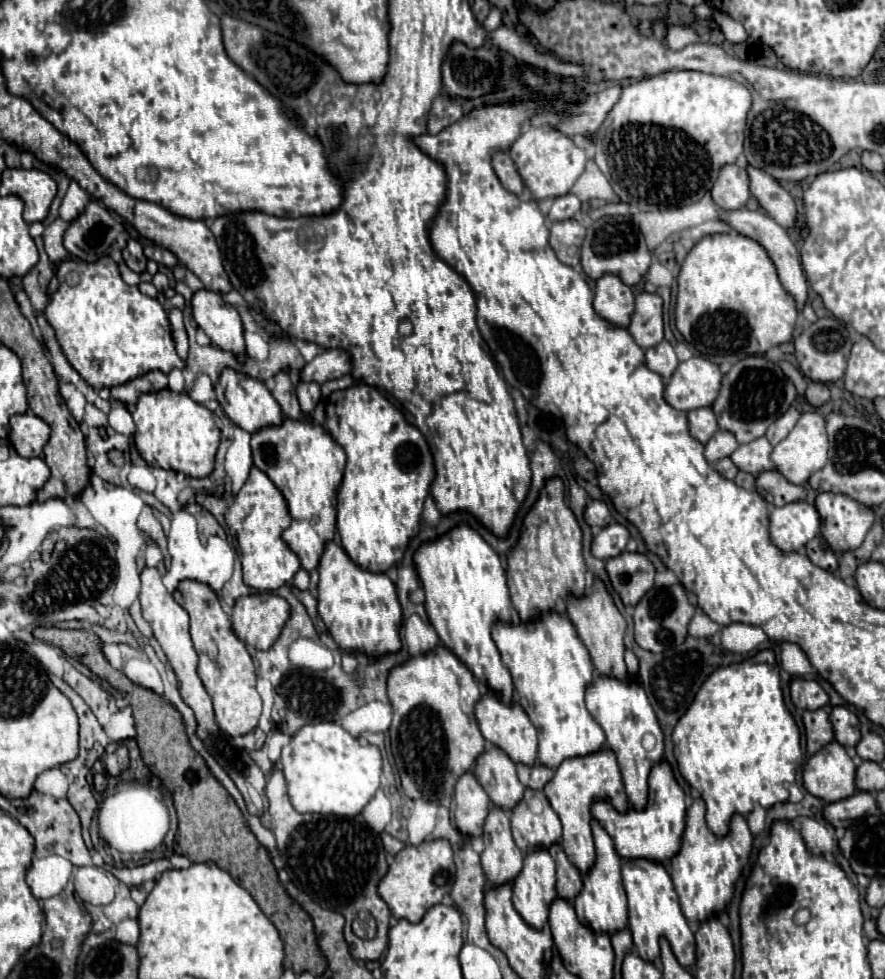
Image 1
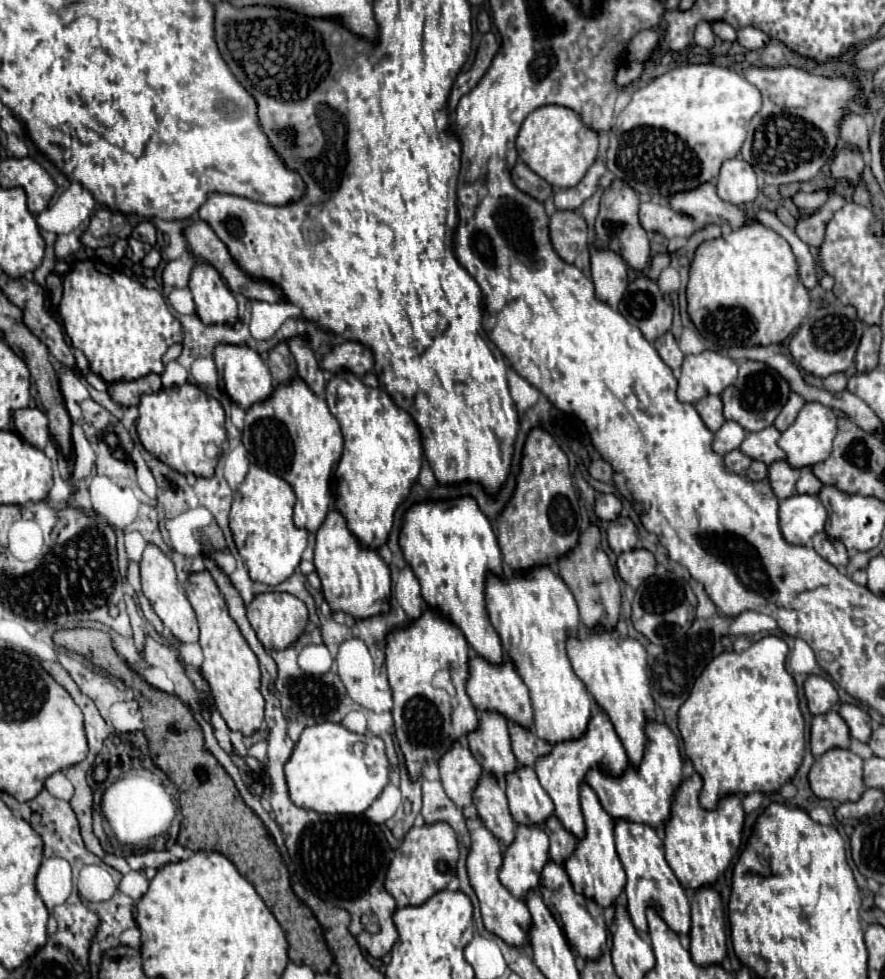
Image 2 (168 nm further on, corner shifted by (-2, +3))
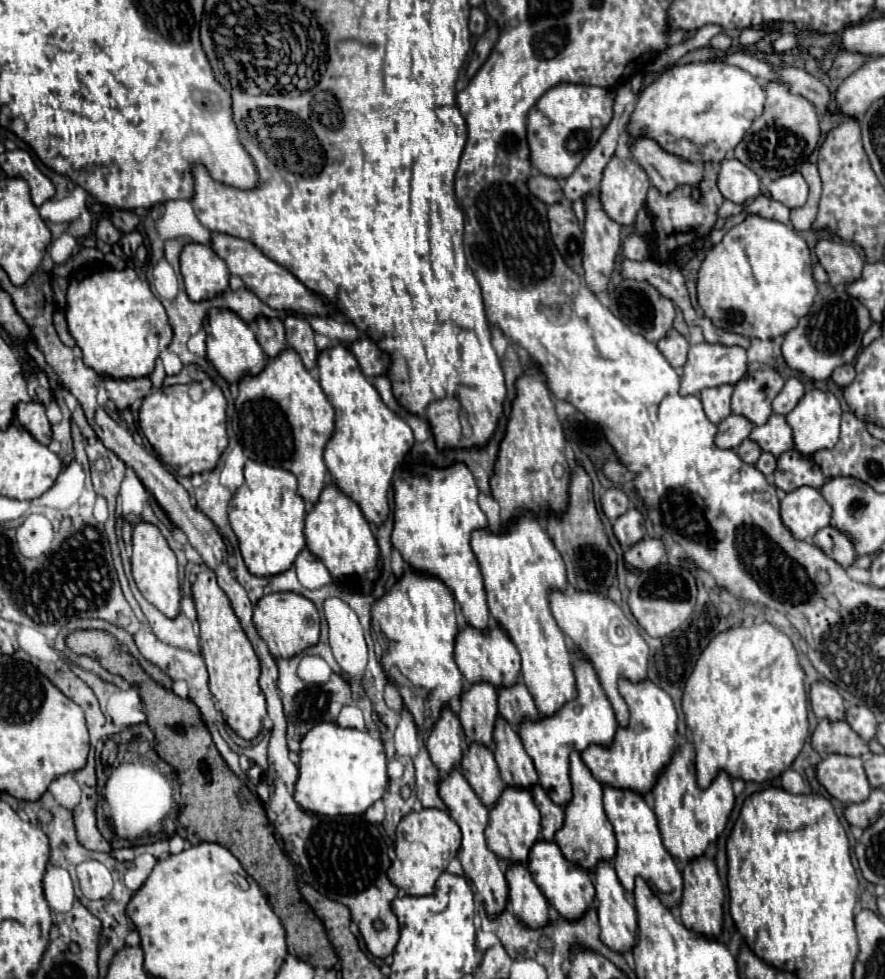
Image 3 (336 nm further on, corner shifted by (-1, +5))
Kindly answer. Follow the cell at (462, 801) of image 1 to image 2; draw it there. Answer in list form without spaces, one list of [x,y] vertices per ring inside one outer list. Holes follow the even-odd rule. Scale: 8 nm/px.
[[[454,741],[448,753],[440,757],[440,781],[446,795],[462,809],[472,805],[472,793],[478,777],[482,775],[482,767],[472,757],[468,745],[464,741]]]

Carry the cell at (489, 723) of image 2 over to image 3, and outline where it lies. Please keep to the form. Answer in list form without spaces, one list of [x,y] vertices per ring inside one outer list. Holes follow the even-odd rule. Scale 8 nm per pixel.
[[[479,683],[479,687],[467,687],[467,691],[461,695],[459,721],[465,729],[469,743],[473,741],[483,747],[491,747],[497,715],[499,711],[495,687]]]

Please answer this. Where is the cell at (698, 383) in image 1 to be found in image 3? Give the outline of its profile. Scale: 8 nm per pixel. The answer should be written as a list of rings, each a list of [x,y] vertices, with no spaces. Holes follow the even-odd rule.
[[[699,343],[691,345],[681,377],[681,395],[699,395],[707,387],[735,385],[747,371],[747,351]]]

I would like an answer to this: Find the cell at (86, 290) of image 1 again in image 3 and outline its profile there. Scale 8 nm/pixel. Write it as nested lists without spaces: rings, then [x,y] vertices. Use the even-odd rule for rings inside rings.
[[[101,269],[101,271],[83,271],[77,273],[67,289],[67,327],[71,337],[77,341],[77,345],[83,351],[83,361],[95,369],[101,377],[115,377],[115,379],[127,379],[127,377],[147,377],[153,367],[157,355],[169,347],[173,341],[173,327],[169,325],[165,307],[161,301],[151,293],[151,287],[147,281],[139,279],[133,269]]]

